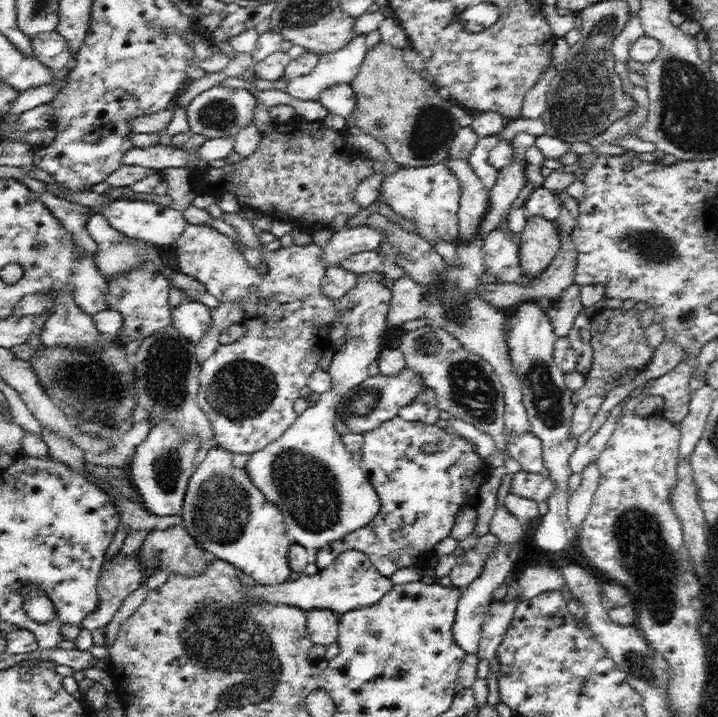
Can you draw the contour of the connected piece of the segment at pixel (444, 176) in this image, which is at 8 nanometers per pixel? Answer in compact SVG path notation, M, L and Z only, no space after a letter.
M447 161L432 166L399 165L397 172L382 179L379 198L390 206L394 215L414 227L419 237L434 248L438 243L454 244L459 235L459 208L462 198L460 179Z

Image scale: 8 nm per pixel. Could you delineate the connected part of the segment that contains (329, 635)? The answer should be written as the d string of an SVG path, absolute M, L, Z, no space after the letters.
M328 608L306 611L306 628L313 644L332 644L339 635L340 615Z

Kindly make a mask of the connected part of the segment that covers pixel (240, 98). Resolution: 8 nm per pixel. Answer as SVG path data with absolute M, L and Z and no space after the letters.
M216 85L196 96L187 106L186 117L191 124L192 134L203 134L206 139L234 139L238 132L248 128L254 122L254 110L258 108L258 100L250 91L242 88Z

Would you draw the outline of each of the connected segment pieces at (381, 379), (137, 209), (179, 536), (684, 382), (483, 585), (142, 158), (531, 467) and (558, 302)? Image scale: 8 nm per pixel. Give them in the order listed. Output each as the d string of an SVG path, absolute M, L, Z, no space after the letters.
M400 368L400 372L394 375L369 376L365 382L354 386L338 401L336 416L339 417L352 434L364 434L376 430L381 424L389 421L397 415L400 408L416 402L417 398L428 388L426 379L416 373L413 368Z
M118 198L102 206L102 213L116 230L123 232L126 236L160 247L168 252L189 227L188 220L184 218L182 211L172 206L161 206L153 201Z
M182 506L182 524L176 526L168 526L168 528L160 529L158 526L148 530L148 534L142 538L140 548L135 551L134 558L138 559L138 563L142 565L142 574L145 581L149 579L158 568L162 568L164 572L168 572L168 580L172 575L182 578L194 578L204 574L212 564L210 554L203 544L186 528L184 524L184 506Z
M685 358L668 374L648 382L643 391L645 395L661 396L665 403L662 414L672 422L681 423L689 413L692 394L689 384L692 376L695 376L694 364Z
M516 544L516 547L512 547L508 554L506 554L506 546L500 545L498 552L487 564L485 571L475 581L472 581L470 586L463 592L462 598L459 600L460 604L458 606L458 612L456 613L453 633L456 637L456 642L464 648L466 652L477 653L479 651L482 625L494 601L492 592L494 592L495 588L498 588L499 584L504 583L518 555L518 544Z
M158 145L154 148L140 149L134 147L124 157L124 164L139 164L146 168L163 168L187 166L187 161L192 158L184 150L176 146Z
M533 433L522 435L517 439L508 439L507 448L510 455L520 463L522 470L526 472L536 473L546 467L543 460L543 444Z
M570 285L565 288L554 300L550 308L548 308L547 316L550 318L554 337L558 340L560 338L568 338L578 316L583 312L583 303L581 302L581 287L578 285Z

